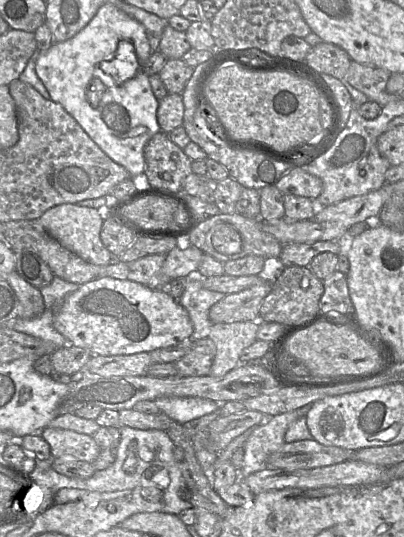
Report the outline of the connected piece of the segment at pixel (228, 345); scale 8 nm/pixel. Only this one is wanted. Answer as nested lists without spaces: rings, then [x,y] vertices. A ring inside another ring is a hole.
[[[244,321],[244,322],[235,322],[235,323],[218,323],[213,324],[208,337],[215,343],[216,345],[216,355],[213,360],[213,364],[210,370],[210,376],[212,377],[223,377],[231,370],[235,369],[239,365],[240,355],[242,351],[252,345],[257,340],[257,331],[261,323],[270,323],[270,322],[260,322],[257,321]]]

